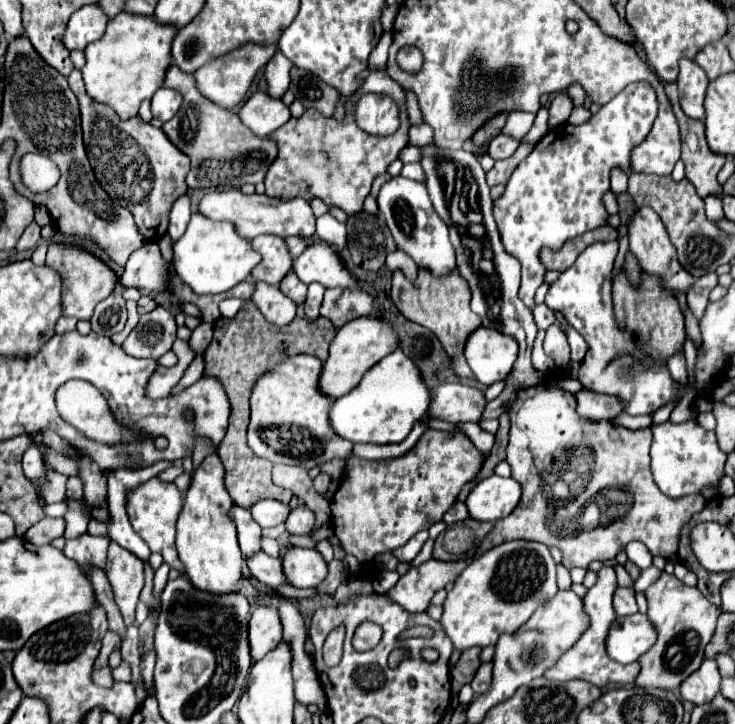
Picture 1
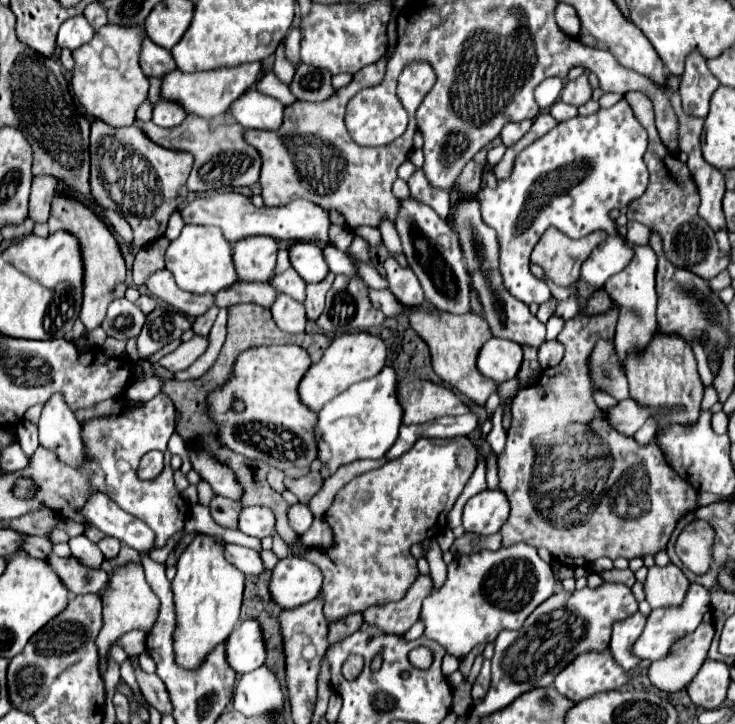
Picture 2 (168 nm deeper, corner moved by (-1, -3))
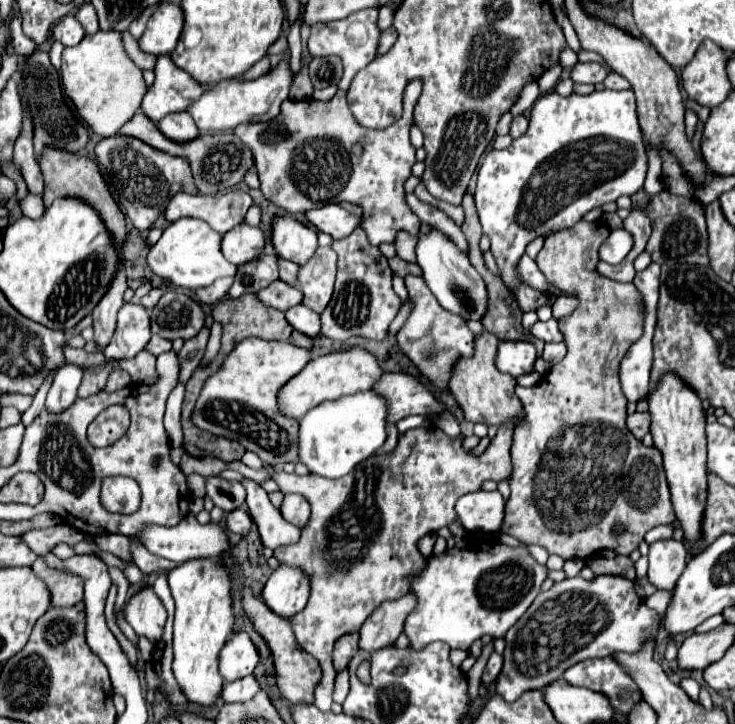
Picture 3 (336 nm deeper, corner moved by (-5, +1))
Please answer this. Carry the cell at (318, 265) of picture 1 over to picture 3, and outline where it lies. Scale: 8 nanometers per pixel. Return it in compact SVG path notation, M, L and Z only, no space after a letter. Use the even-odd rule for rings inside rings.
M276 216L272 220L270 238L278 256L296 264L304 264L304 260L310 260L312 252L316 252L318 248L316 232L288 216Z

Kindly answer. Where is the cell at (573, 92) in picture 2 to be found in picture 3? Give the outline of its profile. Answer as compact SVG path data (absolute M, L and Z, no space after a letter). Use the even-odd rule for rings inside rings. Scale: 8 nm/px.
M588 62L588 64L576 64L572 68L572 80L574 82L584 82L584 84L598 84L608 76L608 70L602 64Z

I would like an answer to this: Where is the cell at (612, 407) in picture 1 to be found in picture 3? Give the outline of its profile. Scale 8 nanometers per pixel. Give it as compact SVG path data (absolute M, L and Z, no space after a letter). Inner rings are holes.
M636 412L636 414L628 416L626 424L628 424L628 428L632 430L632 434L634 434L638 440L642 440L642 438L650 432L650 414L648 414L648 412L644 412L644 414Z

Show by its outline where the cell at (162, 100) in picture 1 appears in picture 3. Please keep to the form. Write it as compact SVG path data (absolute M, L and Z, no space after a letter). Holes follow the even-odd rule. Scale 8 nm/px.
M174 112L164 116L164 120L158 122L158 130L172 142L178 144L186 144L192 142L194 138L200 136L192 116L188 116L188 112Z

